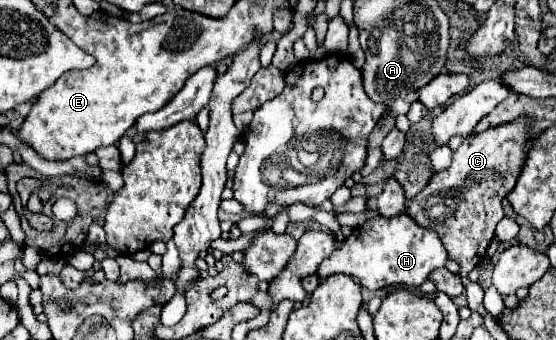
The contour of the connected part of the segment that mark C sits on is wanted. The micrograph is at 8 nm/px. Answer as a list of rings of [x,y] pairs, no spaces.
[[[519,116],[513,122],[493,126],[485,132],[479,132],[479,134],[469,134],[463,140],[463,144],[455,150],[451,168],[431,176],[429,184],[415,198],[407,200],[407,214],[411,214],[411,218],[417,224],[423,224],[423,228],[431,228],[439,234],[449,258],[459,264],[459,268],[461,268],[459,274],[463,278],[467,278],[469,272],[473,272],[473,268],[485,258],[487,246],[495,238],[495,226],[505,216],[501,202],[515,188],[515,182],[525,166],[527,148],[529,148],[529,140],[531,140],[529,138],[529,130],[531,130],[529,124],[531,124],[531,120],[527,116]]]

